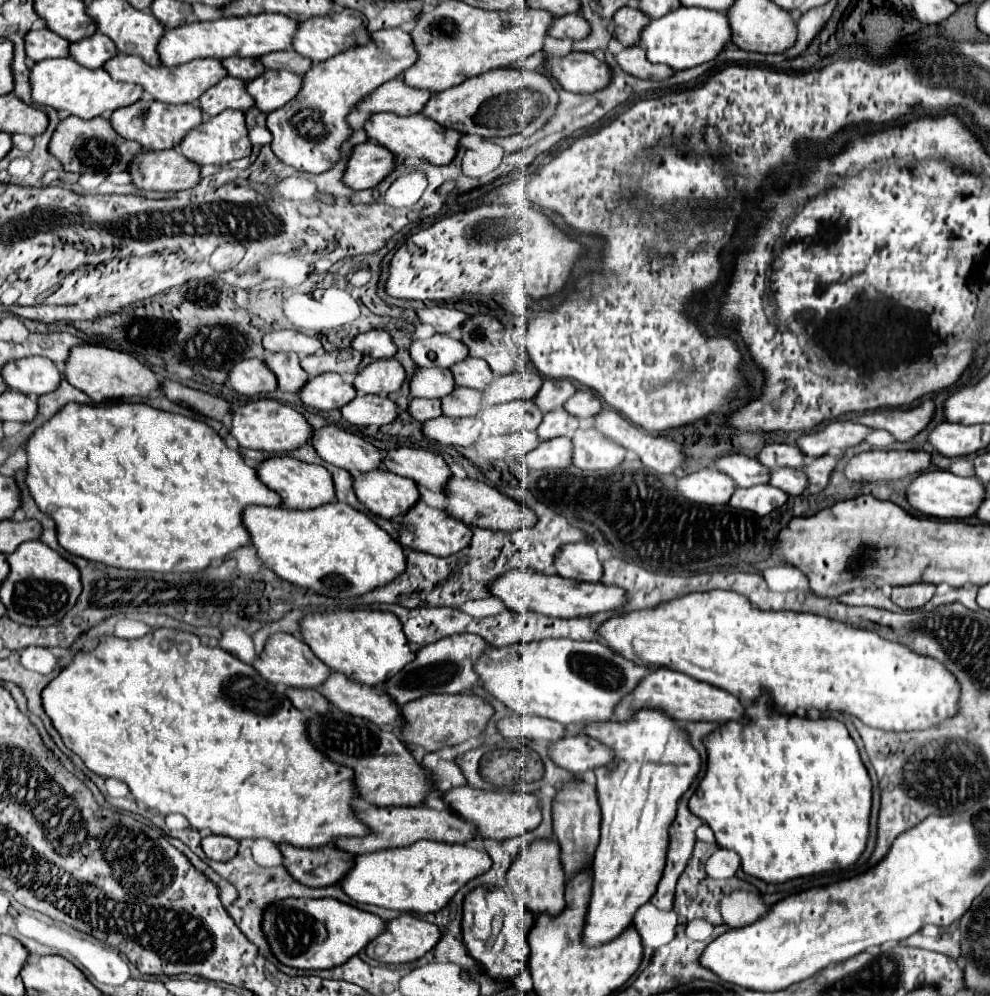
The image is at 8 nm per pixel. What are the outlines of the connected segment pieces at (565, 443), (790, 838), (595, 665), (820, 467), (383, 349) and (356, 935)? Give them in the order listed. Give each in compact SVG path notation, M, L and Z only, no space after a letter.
M562 436L542 442L536 450L526 454L524 464L530 470L540 468L568 468L572 464L572 440Z
M758 698L758 702L752 702L746 708L746 718L748 724L742 722L728 722L722 728L716 728L714 732L710 732L704 738L704 746L708 752L708 760L706 760L706 772L696 788L696 792L690 798L690 812L696 814L700 820L704 820L714 836L716 836L716 844L720 848L728 848L734 850L740 858L742 858L742 870L750 876L756 876L764 882L786 882L792 878L800 878L800 876L810 876L810 874L818 874L818 872L826 872L826 870L836 870L836 868L846 868L850 864L854 864L860 854L866 848L866 840L868 840L868 822L870 822L870 806L872 806L872 782L870 776L860 760L858 748L854 744L854 740L850 738L846 726L842 722L838 722L836 718L818 718L818 720L808 720L802 716L792 716L792 714L778 714L778 710L770 710L770 702L766 702L766 698Z
M546 640L546 642L520 642L502 648L486 648L486 652L482 652L482 656L474 662L474 672L478 674L480 686L514 714L542 716L566 726L566 724L608 722L622 696L630 694L638 686L640 678L644 678L650 670L646 666L628 662L626 658L612 652L608 646L594 640L592 642Z
M826 454L826 456L822 456L822 458L810 462L808 466L802 468L804 474L808 476L808 482L810 482L808 484L808 492L810 494L818 494L818 492L826 490L826 486L830 482L830 474L832 474L836 464L838 464L838 458Z
M370 330L370 332L364 332L364 334L354 338L352 346L358 352L362 352L362 354L374 358L374 360L390 358L390 356L394 356L398 352L398 348L396 348L396 344L394 344L394 340L392 340L388 330Z
M288 898L276 902L264 912L262 930L274 956L282 964L304 970L324 970L340 966L362 952L368 942L376 938L376 934L386 930L386 920L334 898Z

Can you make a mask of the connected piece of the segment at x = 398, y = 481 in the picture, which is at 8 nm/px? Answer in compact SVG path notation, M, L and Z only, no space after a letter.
M382 468L354 476L354 494L372 514L382 518L406 514L420 498L414 480Z

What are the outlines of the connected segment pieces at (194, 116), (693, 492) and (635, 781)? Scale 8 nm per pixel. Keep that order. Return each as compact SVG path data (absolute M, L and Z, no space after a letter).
M138 100L134 106L126 106L116 110L110 116L110 122L114 124L114 130L126 138L136 140L144 146L144 150L168 150L176 148L182 138L196 126L200 126L204 120L204 112L198 104L162 104L156 100Z
M704 468L678 480L678 492L698 504L728 504L734 490L734 480L714 468Z
M640 710L626 724L608 722L608 726L586 726L586 730L566 726L566 734L574 732L598 738L598 742L614 750L612 770L594 770L602 808L602 834L594 852L594 890L584 942L600 946L630 926L636 910L656 892L670 844L668 828L674 822L680 796L700 770L700 756L690 746L688 734L660 710Z

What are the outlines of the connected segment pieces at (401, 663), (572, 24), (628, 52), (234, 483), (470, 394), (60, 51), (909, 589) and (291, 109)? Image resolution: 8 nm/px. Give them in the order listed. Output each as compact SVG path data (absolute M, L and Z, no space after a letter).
M338 610L338 612L310 612L304 618L300 618L300 634L304 642L310 646L310 650L334 672L342 672L352 680L358 680L368 686L378 686L386 682L390 676L394 676L398 670L402 670L410 658L414 658L414 652L410 650L406 636L402 634L402 624L394 614L380 612L380 610Z
M566 14L552 22L548 34L554 38L582 40L586 34L590 34L590 24L580 14Z
M630 46L624 52L616 54L616 60L624 72L628 72L636 78L644 78L644 80L666 80L676 74L676 70L670 70L668 66L652 64L646 58L644 46Z
M68 402L50 422L44 422L40 428L32 432L32 436L26 440L26 456L28 456L28 468L26 468L26 486L38 504L38 508L50 516L56 524L58 544L74 554L82 556L92 562L100 562L106 566L116 568L132 568L132 570L156 570L156 572L186 572L186 570L202 570L210 564L210 560L218 558L224 560L228 552L250 544L250 536L246 528L242 526L242 508L248 504L260 504L260 506L280 506L280 498L276 492L266 488L254 474L254 468L246 466L238 450L228 448L222 438L204 422L192 420L182 414L172 414L164 410L156 410L142 402L122 402L114 406L92 406L92 404L78 404Z
M458 388L446 398L442 398L442 410L450 418L468 418L480 414L484 408L482 394L470 388Z
M30 30L26 34L26 56L32 64L46 58L66 58L70 42L52 30Z
M910 584L910 586L896 586L892 588L892 602L900 608L920 608L934 596L934 584Z
M402 28L378 30L370 34L370 38L372 42L366 46L356 46L326 62L316 62L304 76L300 94L284 108L268 114L272 152L284 164L310 174L330 170L340 160L340 146L352 136L348 114L356 110L356 104L418 60L410 32Z

